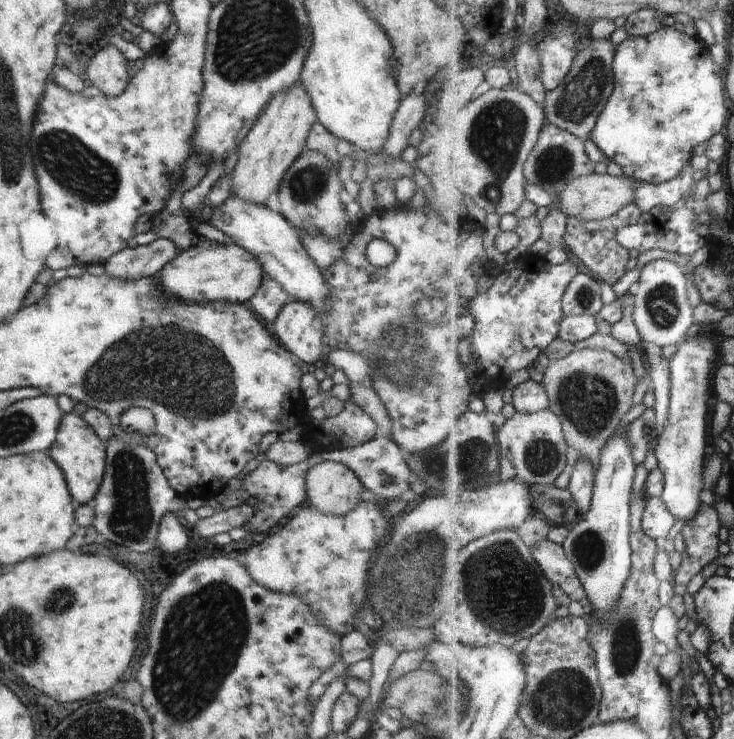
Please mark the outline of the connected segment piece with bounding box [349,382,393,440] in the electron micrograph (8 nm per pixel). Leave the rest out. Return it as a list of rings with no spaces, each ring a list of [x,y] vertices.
[[[349,382],[350,399],[355,402],[366,414],[368,414],[380,428],[380,432],[387,436],[390,440],[390,428],[392,421],[389,418],[386,406],[380,402],[380,398],[371,387],[366,387],[356,382]]]

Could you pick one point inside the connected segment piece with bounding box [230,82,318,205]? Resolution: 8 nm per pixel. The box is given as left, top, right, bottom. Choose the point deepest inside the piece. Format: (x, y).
(278, 136)

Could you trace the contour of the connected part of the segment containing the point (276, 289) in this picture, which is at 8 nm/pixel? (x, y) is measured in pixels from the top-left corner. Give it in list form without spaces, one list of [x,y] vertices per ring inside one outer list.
[[[268,275],[262,278],[262,286],[258,288],[256,294],[249,300],[252,311],[266,322],[274,322],[280,308],[288,302],[292,302],[288,292],[274,278]]]

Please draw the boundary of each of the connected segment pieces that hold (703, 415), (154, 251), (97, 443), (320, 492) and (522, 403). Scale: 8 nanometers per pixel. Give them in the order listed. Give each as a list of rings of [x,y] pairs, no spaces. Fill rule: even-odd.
[[[696,335],[678,345],[676,356],[671,360],[672,369],[672,406],[668,424],[664,430],[656,433],[656,450],[660,466],[666,475],[666,488],[663,494],[664,502],[670,508],[670,512],[677,520],[684,520],[685,523],[692,522],[702,510],[702,492],[704,492],[704,470],[706,470],[706,444],[708,444],[708,418],[712,418],[712,378],[716,374],[716,364],[712,360],[718,358],[718,350],[714,350],[714,342]]]
[[[158,237],[147,245],[138,245],[135,248],[126,247],[112,254],[103,263],[105,274],[118,280],[134,281],[146,276],[155,276],[168,262],[172,262],[179,252],[179,248],[172,240]]]
[[[78,411],[63,414],[56,440],[53,446],[48,448],[47,453],[58,464],[58,468],[62,470],[71,497],[78,504],[91,504],[94,496],[96,496],[106,470],[105,450],[105,442],[98,438],[94,429],[86,424]]]
[[[323,462],[308,471],[307,504],[322,514],[346,516],[361,501],[363,486],[343,464]]]
[[[531,378],[514,389],[512,403],[516,412],[522,412],[522,414],[542,412],[552,406],[550,395],[546,392],[544,385]]]

